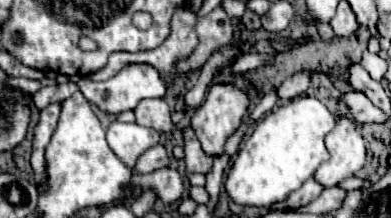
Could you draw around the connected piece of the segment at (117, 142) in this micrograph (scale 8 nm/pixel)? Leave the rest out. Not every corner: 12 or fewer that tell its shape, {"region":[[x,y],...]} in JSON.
{"region":[[115,120],[107,144],[133,168],[145,150],[159,144],[159,132]]}

